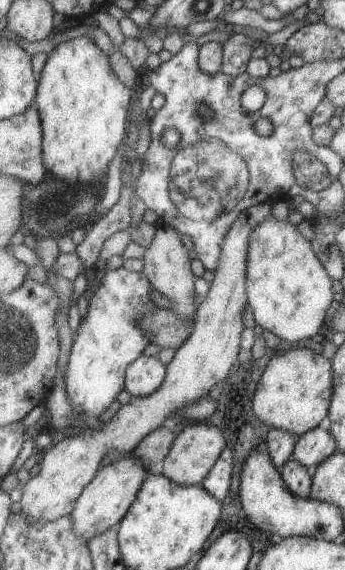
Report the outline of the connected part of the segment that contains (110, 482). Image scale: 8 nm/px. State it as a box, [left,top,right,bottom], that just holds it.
[70,453,148,543]

